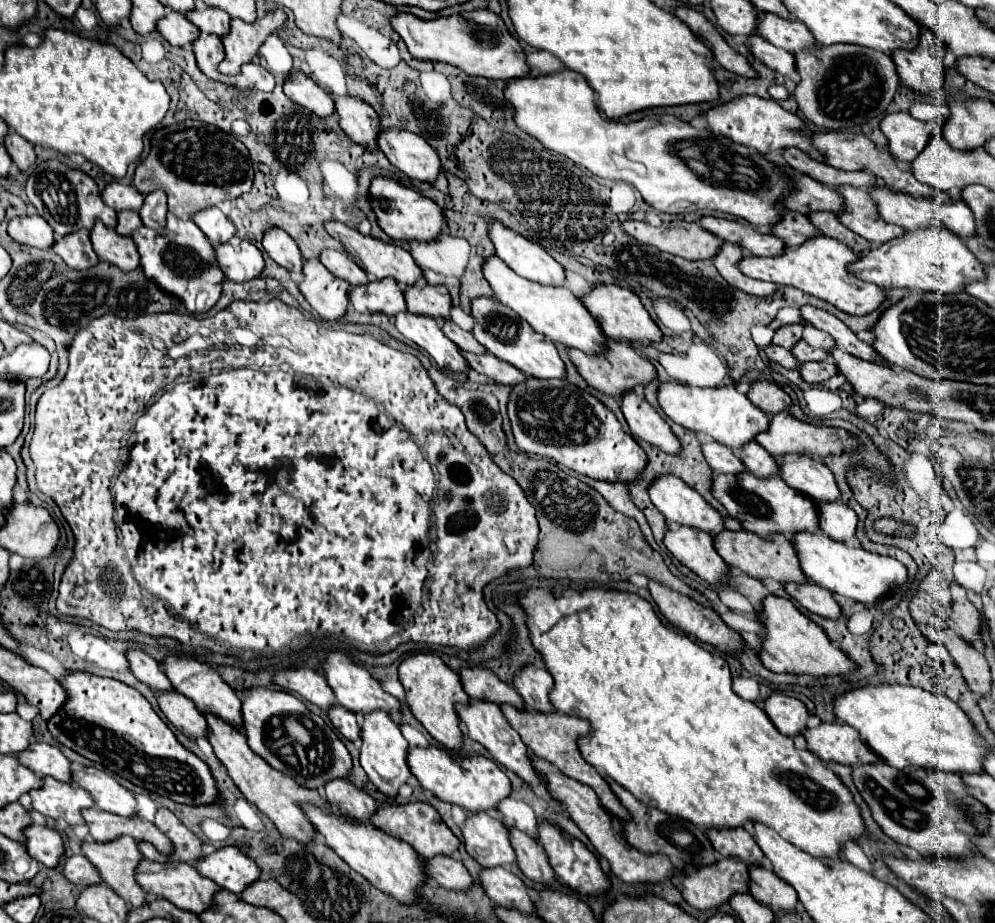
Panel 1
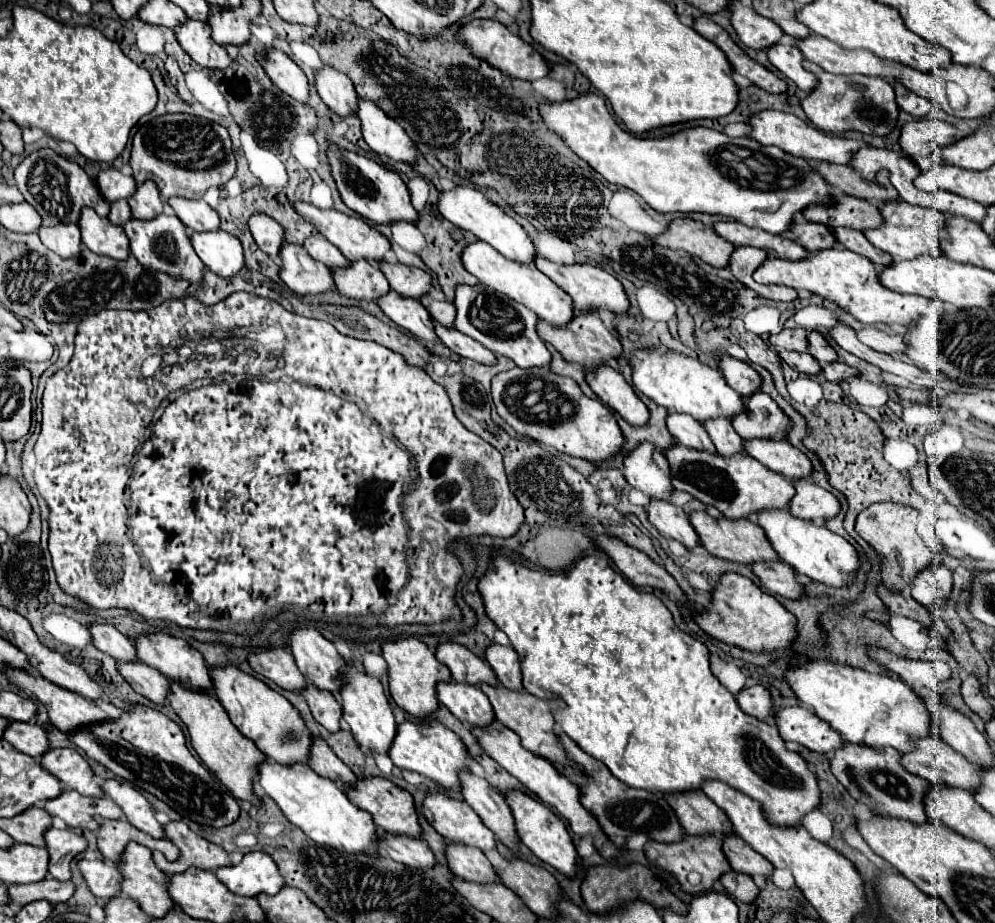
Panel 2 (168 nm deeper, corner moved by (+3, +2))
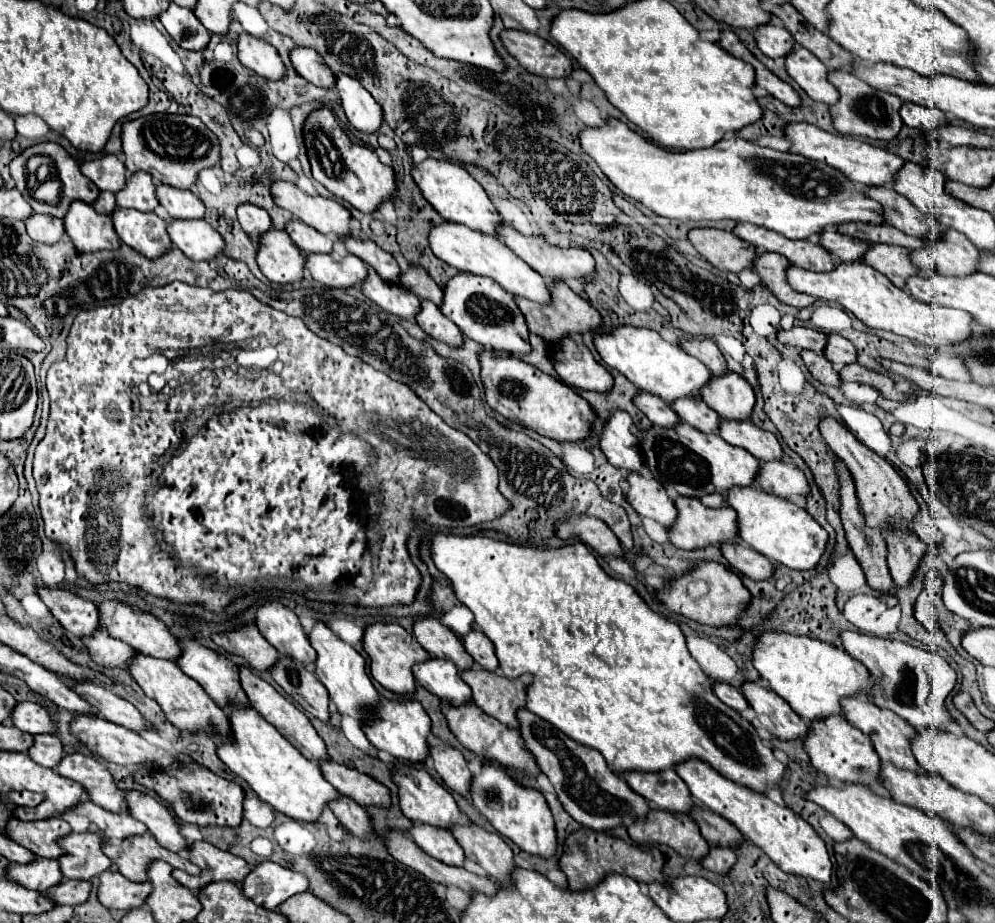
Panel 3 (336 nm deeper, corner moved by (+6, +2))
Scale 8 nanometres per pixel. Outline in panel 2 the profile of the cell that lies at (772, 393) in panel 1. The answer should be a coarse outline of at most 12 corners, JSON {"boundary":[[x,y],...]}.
{"boundary":[[730,355],[716,359],[726,383],[742,397],[760,389],[760,375]]}

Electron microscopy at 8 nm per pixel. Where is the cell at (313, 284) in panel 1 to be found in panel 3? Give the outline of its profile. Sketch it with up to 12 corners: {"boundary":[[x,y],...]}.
{"boundary":[[269,229],[257,263],[273,283],[305,275],[303,253],[285,231]]}

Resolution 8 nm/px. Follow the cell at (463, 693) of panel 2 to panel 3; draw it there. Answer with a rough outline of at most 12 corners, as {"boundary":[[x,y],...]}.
{"boundary":[[451,661],[417,663],[419,685],[443,703],[471,701],[471,689]]}

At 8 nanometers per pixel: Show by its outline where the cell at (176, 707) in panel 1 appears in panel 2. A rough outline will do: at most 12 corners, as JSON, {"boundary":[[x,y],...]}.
{"boundary":[[116,661],[136,693],[166,703],[170,681],[142,661]]}

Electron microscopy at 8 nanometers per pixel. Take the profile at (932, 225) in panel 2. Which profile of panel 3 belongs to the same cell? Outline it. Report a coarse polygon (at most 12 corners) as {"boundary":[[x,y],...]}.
{"boundary":[[955,229],[909,251],[921,269],[939,275],[975,273],[975,245]]}

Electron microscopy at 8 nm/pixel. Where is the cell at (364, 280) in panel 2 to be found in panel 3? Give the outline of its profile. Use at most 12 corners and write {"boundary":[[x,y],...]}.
{"boundary":[[309,255],[315,281],[337,289],[357,287],[369,267],[355,255]]}

